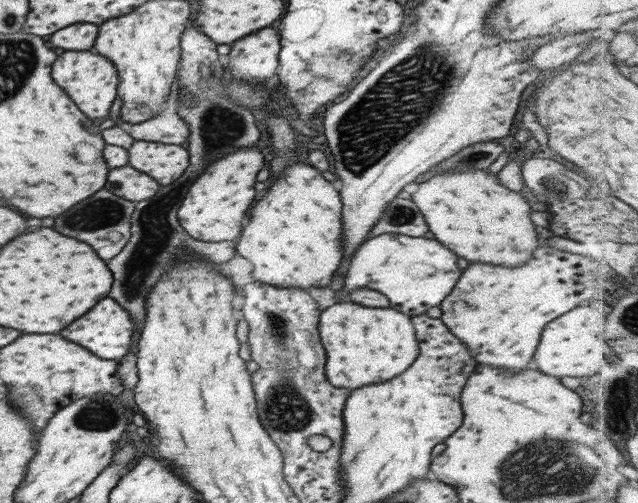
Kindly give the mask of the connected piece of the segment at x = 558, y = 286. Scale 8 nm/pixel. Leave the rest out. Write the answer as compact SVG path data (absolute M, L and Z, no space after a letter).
M541 240L543 246L537 246L530 260L516 268L495 268L489 264L469 264L449 296L439 304L439 320L447 330L461 340L476 364L487 364L487 367L501 370L525 370L531 362L535 346L539 344L539 334L547 322L565 315L569 310L595 300L593 296L607 287L609 264L599 250L589 256L560 252L547 246L547 240Z

